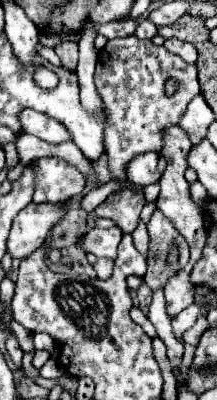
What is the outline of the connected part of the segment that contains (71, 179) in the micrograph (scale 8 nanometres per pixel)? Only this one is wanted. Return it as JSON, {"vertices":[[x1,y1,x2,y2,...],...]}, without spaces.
{"vertices":[[40,158,36,160,38,184,34,192,34,202,66,202,80,196,86,178,66,160,60,158]]}

